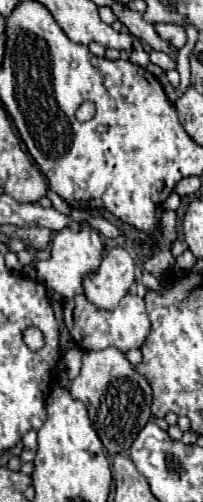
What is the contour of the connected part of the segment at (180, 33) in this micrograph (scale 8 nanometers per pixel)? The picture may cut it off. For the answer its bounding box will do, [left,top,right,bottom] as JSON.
[154,24,186,50]

